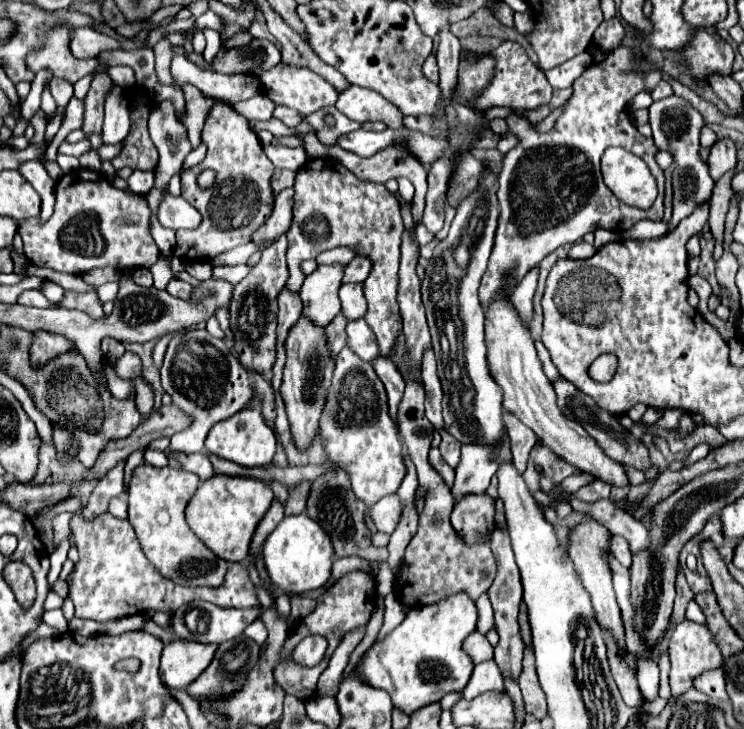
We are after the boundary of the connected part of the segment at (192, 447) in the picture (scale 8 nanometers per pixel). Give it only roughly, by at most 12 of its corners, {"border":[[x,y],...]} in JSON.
{"border":[[174,334],[160,368],[192,418],[168,450],[202,452],[216,422],[254,398],[224,340]]}

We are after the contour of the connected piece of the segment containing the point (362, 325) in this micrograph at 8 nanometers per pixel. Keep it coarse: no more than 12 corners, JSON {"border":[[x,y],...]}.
{"border":[[364,320],[346,324],[346,346],[362,360],[378,356],[374,332]]}

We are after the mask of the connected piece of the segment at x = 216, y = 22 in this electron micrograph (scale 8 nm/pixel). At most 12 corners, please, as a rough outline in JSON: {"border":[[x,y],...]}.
{"border":[[208,10],[196,18],[196,26],[202,28],[222,28],[222,20]]}

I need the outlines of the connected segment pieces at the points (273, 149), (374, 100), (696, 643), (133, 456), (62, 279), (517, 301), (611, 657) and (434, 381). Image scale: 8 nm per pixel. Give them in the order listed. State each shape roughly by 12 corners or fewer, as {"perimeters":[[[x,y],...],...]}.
{"perimeters":[[[270,144],[264,152],[276,168],[298,172],[304,148]],[[340,92],[336,108],[359,123],[400,128],[404,114],[380,92]],[[684,620],[670,640],[670,688],[678,696],[722,666],[706,626]],[[144,449],[134,451],[126,460],[124,468],[124,488],[128,482],[132,470],[144,462]],[[28,264],[28,276],[42,276],[64,290],[88,292],[88,286],[76,274],[60,274],[48,268]],[[532,268],[510,294],[524,324],[532,320],[538,268]],[[608,636],[608,662],[620,694],[628,706],[642,704],[642,692],[634,674],[618,656]],[[432,350],[424,354],[426,416],[438,430],[442,386]]]}

